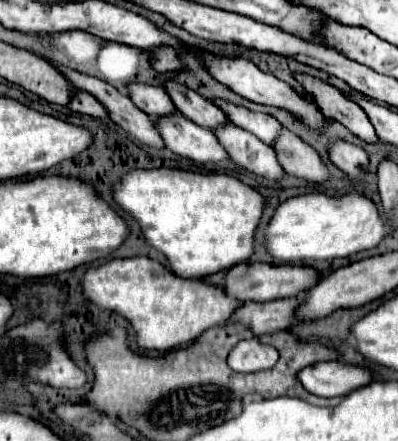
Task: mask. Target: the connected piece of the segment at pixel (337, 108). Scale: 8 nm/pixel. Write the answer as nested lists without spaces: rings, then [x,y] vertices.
[[[294,73],[292,77],[304,87],[304,91],[314,99],[314,103],[322,107],[322,115],[340,121],[362,141],[368,141],[368,143],[378,141],[376,131],[372,123],[368,121],[366,113],[354,101],[348,101],[334,85],[304,73]]]

